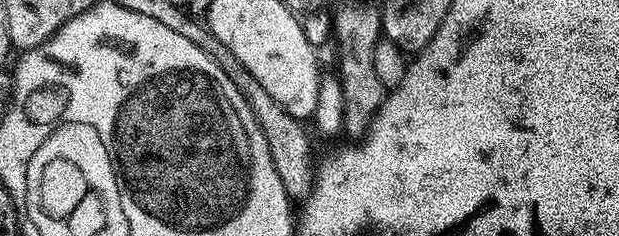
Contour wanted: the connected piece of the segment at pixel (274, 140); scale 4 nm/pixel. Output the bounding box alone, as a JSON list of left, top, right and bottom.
[210,46,314,201]

